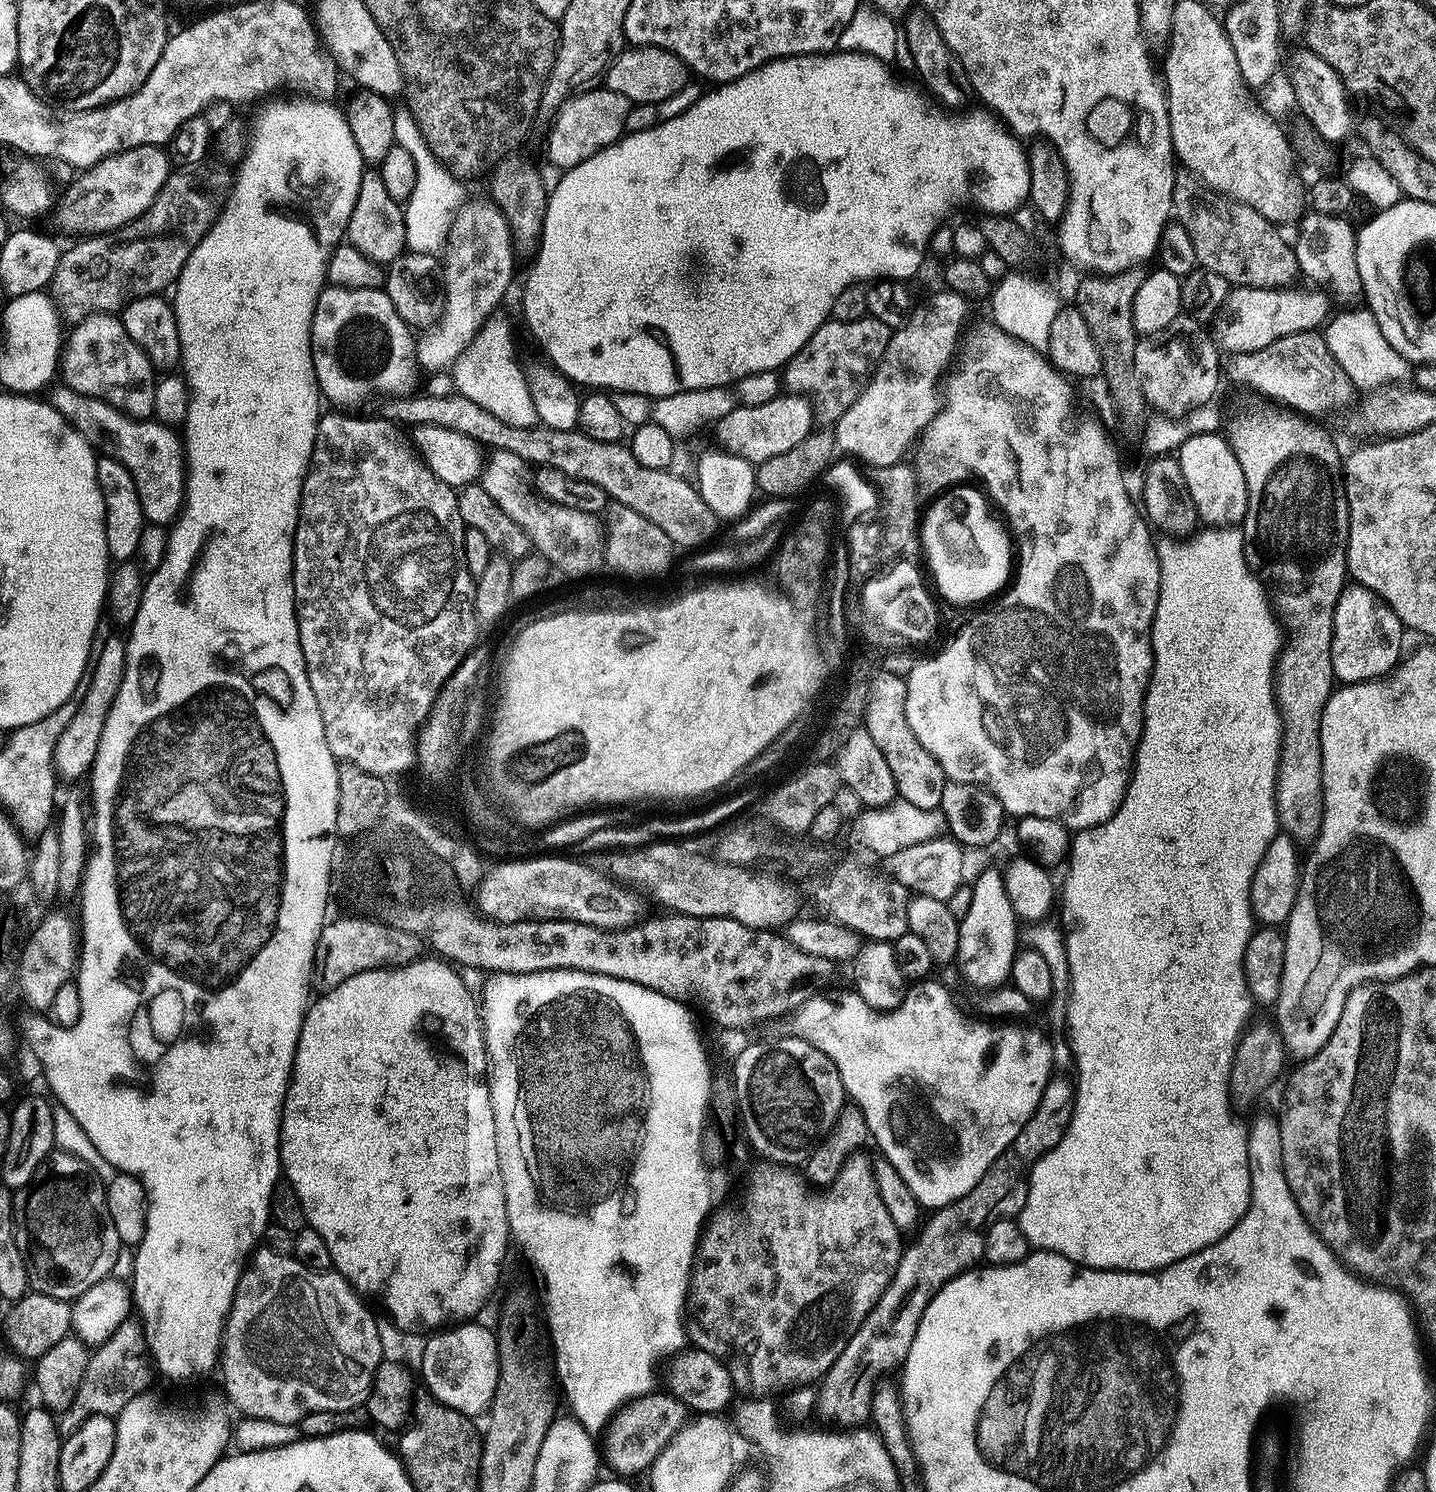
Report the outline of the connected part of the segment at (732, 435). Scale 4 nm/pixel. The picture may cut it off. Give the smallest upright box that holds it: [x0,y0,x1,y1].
[718,394,814,466]

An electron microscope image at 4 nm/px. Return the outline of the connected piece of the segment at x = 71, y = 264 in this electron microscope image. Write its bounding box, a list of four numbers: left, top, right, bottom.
[50,163,233,322]

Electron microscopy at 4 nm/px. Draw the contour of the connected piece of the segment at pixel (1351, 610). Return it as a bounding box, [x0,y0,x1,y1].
[1332,586,1404,685]

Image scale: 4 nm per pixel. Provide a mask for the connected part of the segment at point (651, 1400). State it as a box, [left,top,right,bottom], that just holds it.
[606,1390,690,1476]

